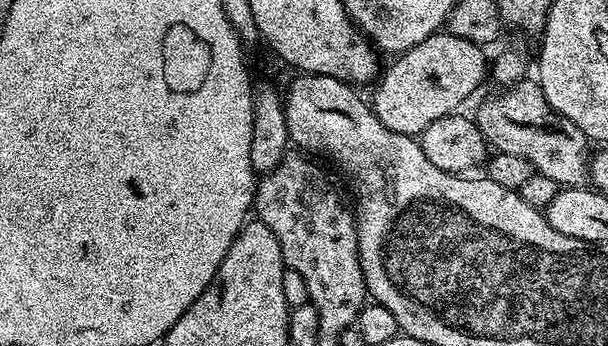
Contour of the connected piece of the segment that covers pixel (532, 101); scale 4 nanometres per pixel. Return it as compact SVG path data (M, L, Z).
M521 80L486 99L474 113L476 126L493 151L522 157L535 173L550 177L560 188L583 187L590 178L589 139L573 122L550 108L535 81L528 81Z

